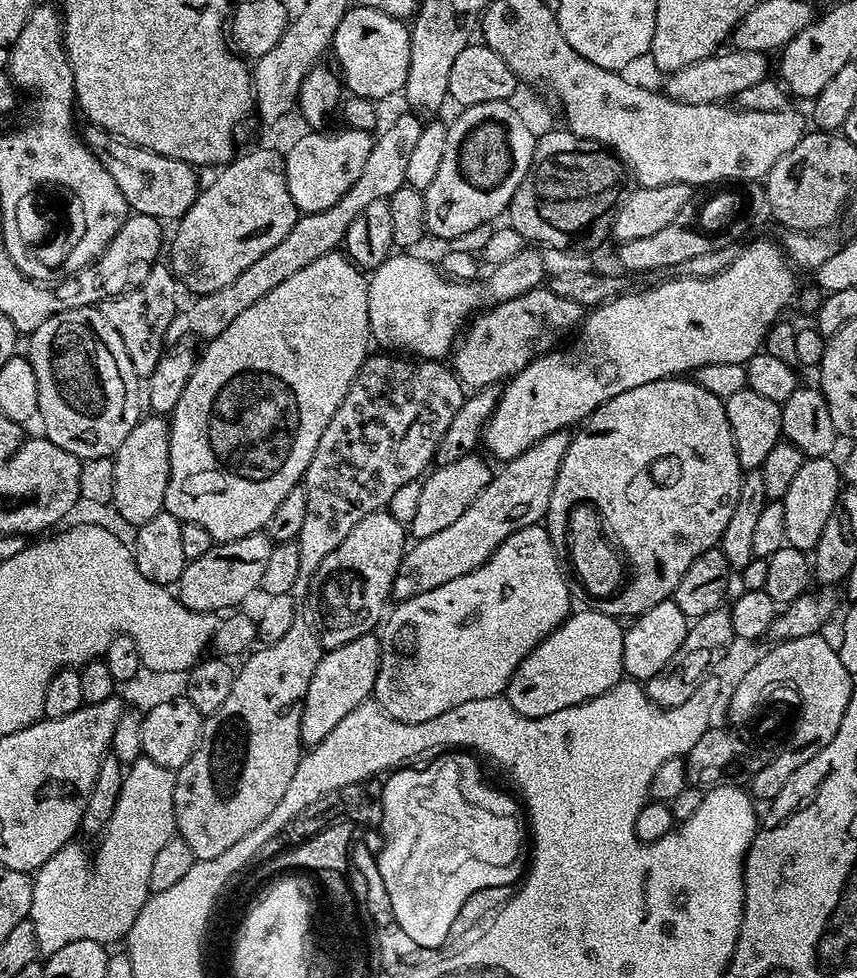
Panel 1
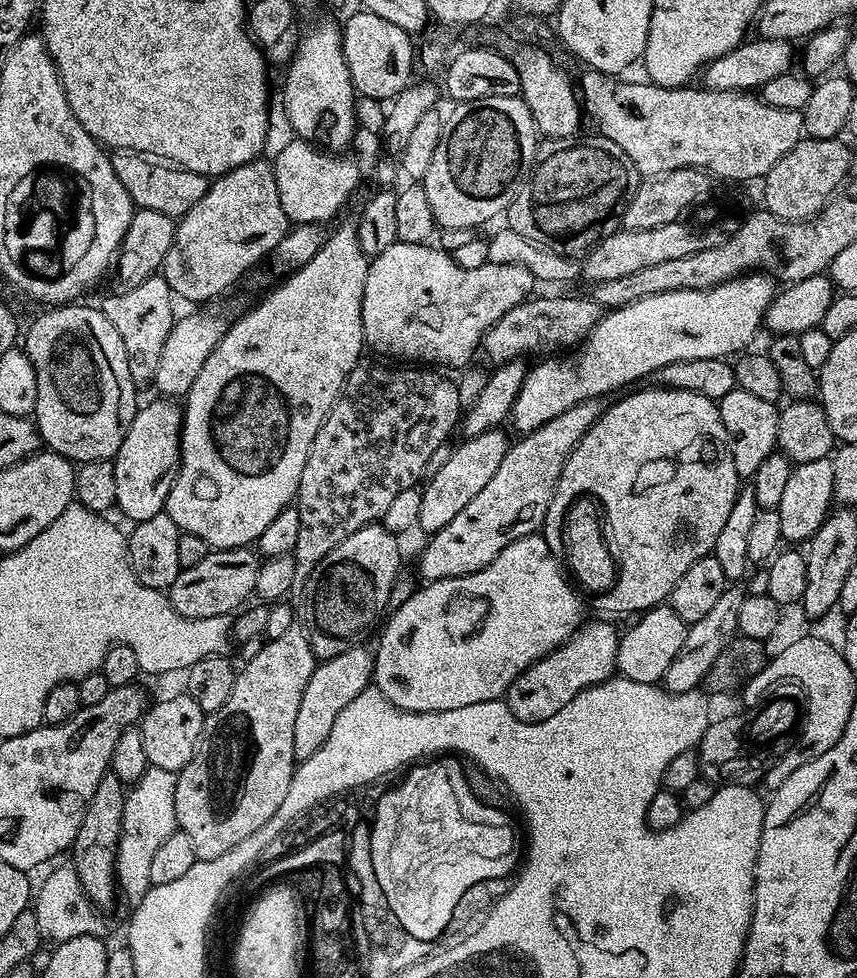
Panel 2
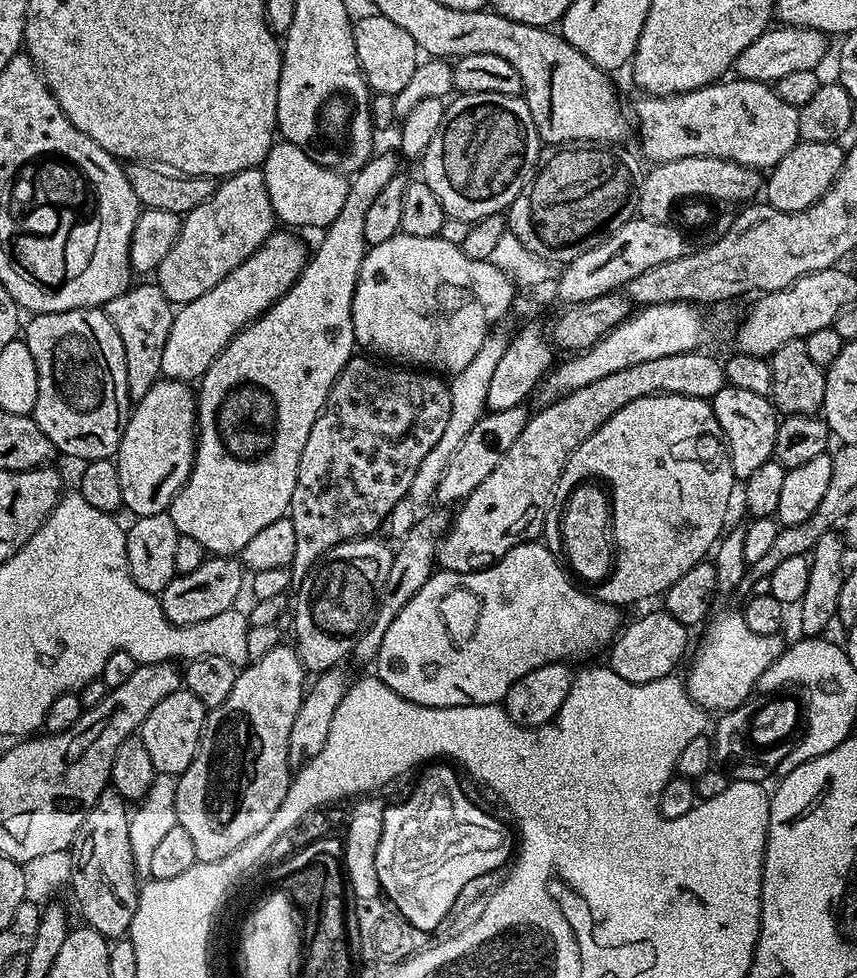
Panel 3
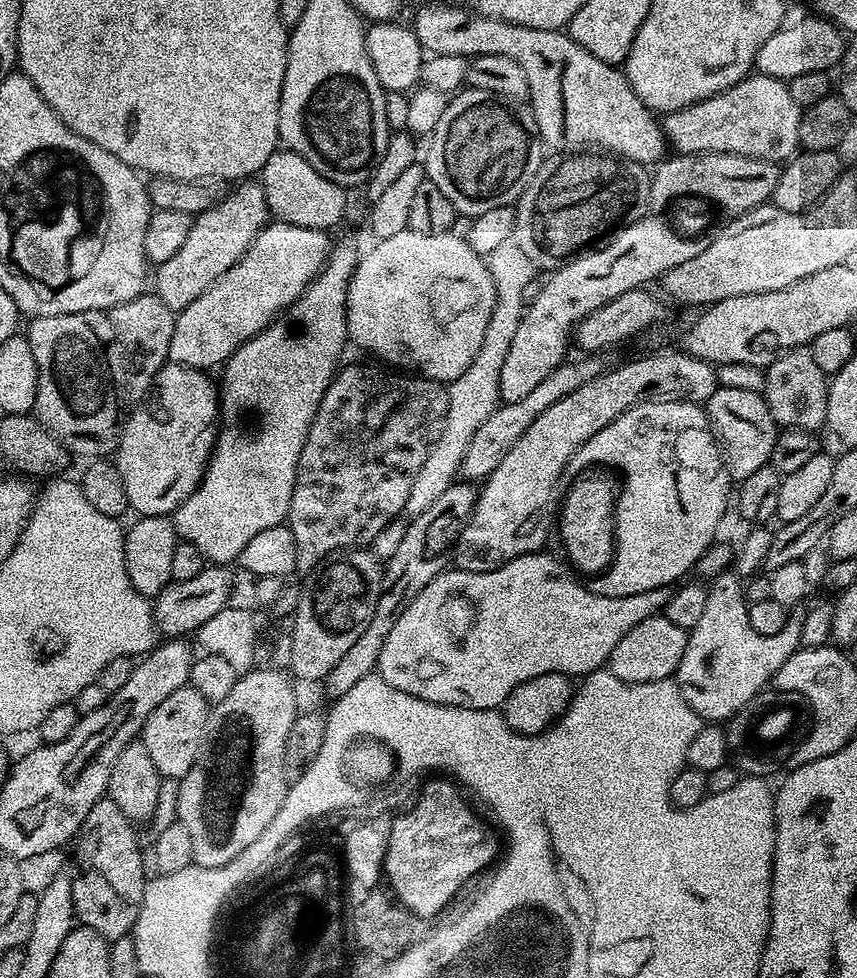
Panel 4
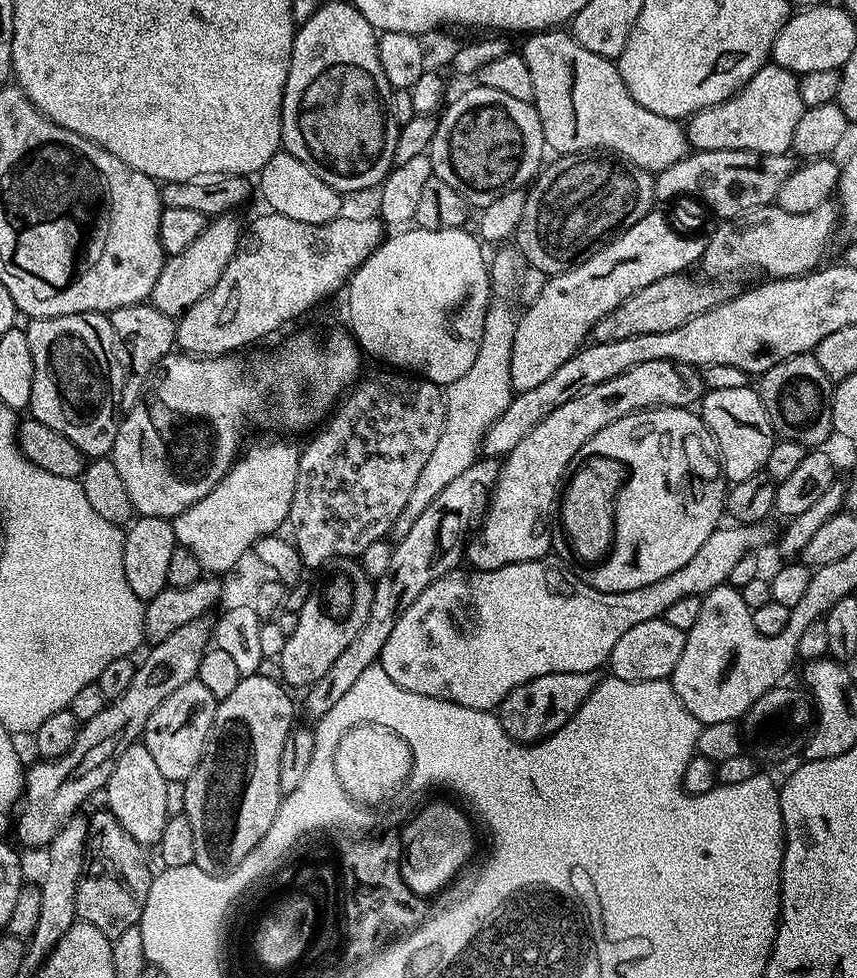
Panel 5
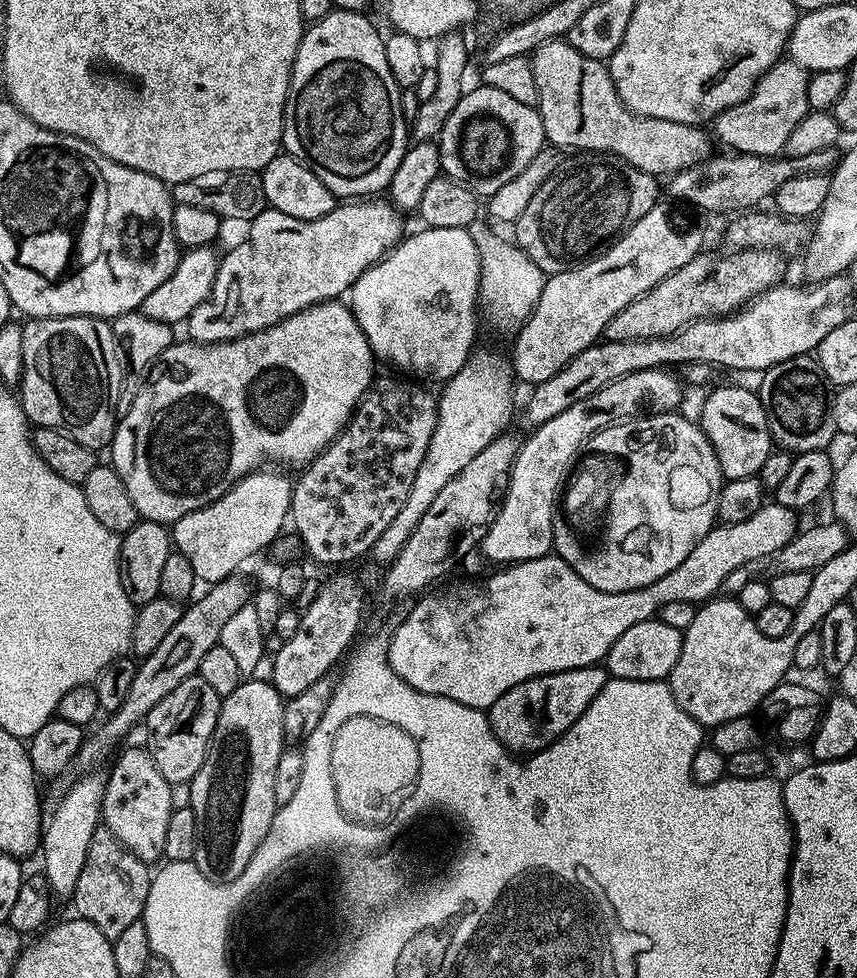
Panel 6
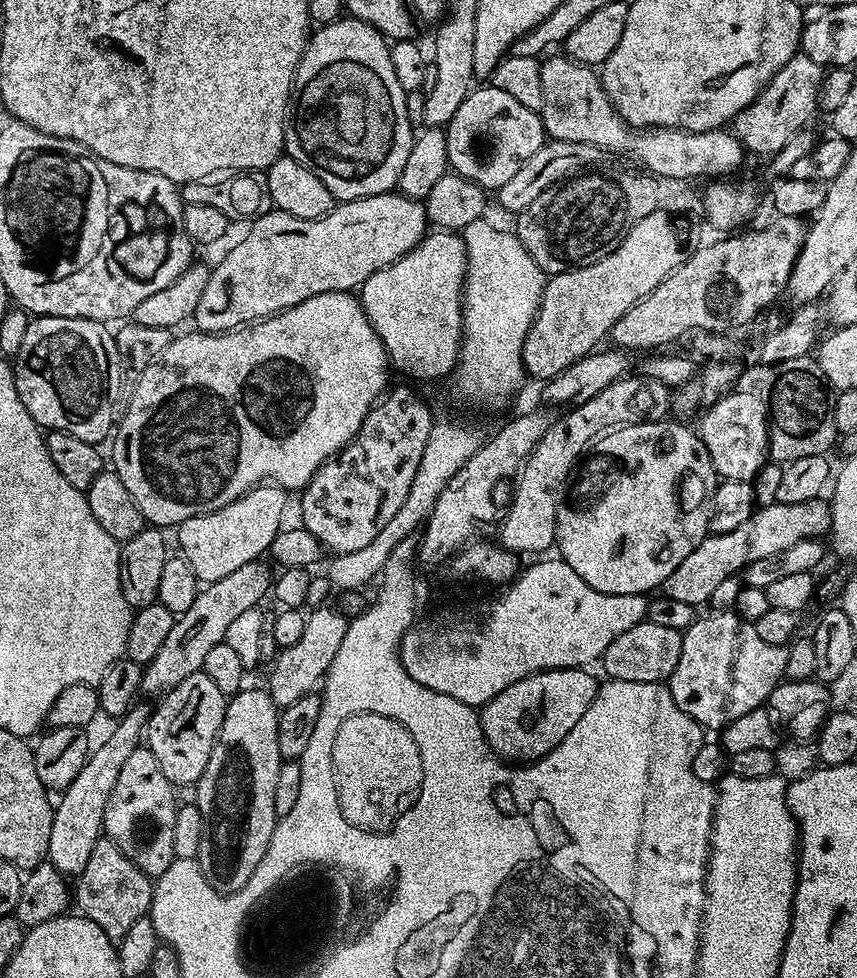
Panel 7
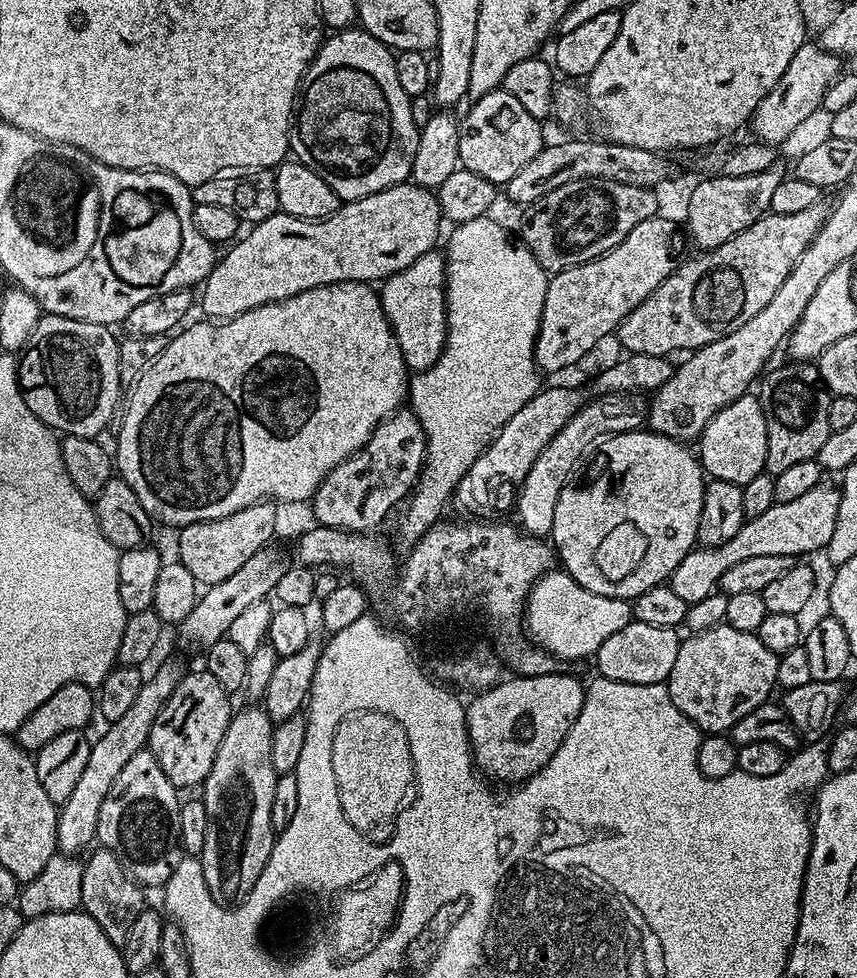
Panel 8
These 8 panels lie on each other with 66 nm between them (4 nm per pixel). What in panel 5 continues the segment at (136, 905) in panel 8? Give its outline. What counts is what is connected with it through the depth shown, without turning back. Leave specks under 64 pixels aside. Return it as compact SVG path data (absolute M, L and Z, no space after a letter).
M107 810L96 812L87 817L88 833L84 839L84 865L76 887L76 914L83 923L98 926L102 934L115 938L118 934L126 934L126 930L137 927L142 918L142 910L146 906L146 894L150 894L153 869L148 869L148 860L144 857L145 849L114 818Z

